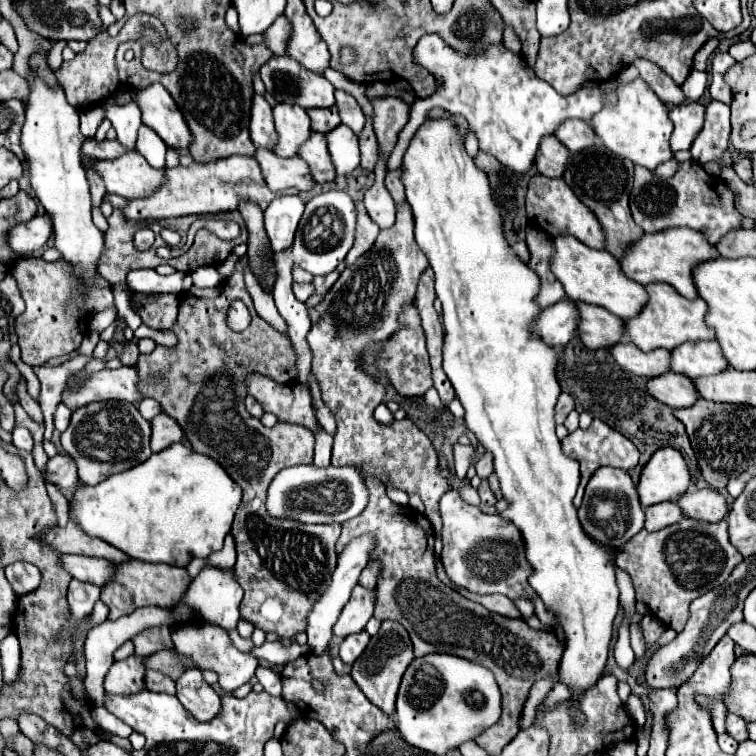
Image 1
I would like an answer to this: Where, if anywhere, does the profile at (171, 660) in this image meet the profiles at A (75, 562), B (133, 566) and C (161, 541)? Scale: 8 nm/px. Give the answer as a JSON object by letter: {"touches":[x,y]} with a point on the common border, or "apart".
{"A":"apart","B":"apart","C":"apart"}

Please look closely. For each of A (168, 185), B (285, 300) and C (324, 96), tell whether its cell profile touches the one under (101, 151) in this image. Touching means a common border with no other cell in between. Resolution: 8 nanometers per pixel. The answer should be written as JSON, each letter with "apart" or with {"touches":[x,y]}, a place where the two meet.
{"A":"apart","B":"apart","C":"apart"}

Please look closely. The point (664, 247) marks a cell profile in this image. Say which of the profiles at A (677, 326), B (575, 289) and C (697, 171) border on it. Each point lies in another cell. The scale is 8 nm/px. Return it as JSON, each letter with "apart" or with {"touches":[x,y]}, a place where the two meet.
{"A":{"touches":[673,288]},"B":{"touches":[628,276]},"C":{"touches":[683,227]}}

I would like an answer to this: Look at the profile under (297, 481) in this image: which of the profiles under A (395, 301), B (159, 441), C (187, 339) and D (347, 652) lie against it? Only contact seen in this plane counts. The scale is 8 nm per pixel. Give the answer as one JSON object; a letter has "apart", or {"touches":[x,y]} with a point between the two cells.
{"A":{"touches":[350,466]},"B":"apart","C":{"touches":[292,518]},"D":"apart"}

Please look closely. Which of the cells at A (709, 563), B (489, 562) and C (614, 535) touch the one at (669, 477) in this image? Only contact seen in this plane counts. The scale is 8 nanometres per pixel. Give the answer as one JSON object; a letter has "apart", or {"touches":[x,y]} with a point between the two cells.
{"A":"apart","B":"apart","C":{"touches":[638,496]}}

